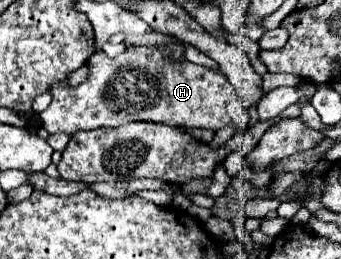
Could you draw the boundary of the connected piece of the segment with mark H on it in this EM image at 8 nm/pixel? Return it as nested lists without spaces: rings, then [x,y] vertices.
[[[171,43],[165,47],[153,47],[153,49],[143,47],[141,53],[137,49],[129,49],[115,59],[109,59],[104,52],[96,52],[91,55],[89,63],[91,63],[91,75],[83,85],[71,89],[71,87],[65,87],[63,83],[55,83],[55,87],[51,87],[53,101],[39,115],[41,125],[49,133],[59,131],[59,133],[73,135],[81,129],[115,127],[115,125],[123,123],[123,119],[127,119],[127,121],[139,121],[139,119],[159,121],[159,123],[167,123],[173,127],[201,127],[201,129],[211,129],[211,131],[219,131],[221,127],[231,123],[231,117],[227,113],[227,101],[233,95],[237,95],[235,87],[231,83],[227,83],[227,75],[221,69],[207,69],[203,65],[185,61],[183,47],[179,43]]]

